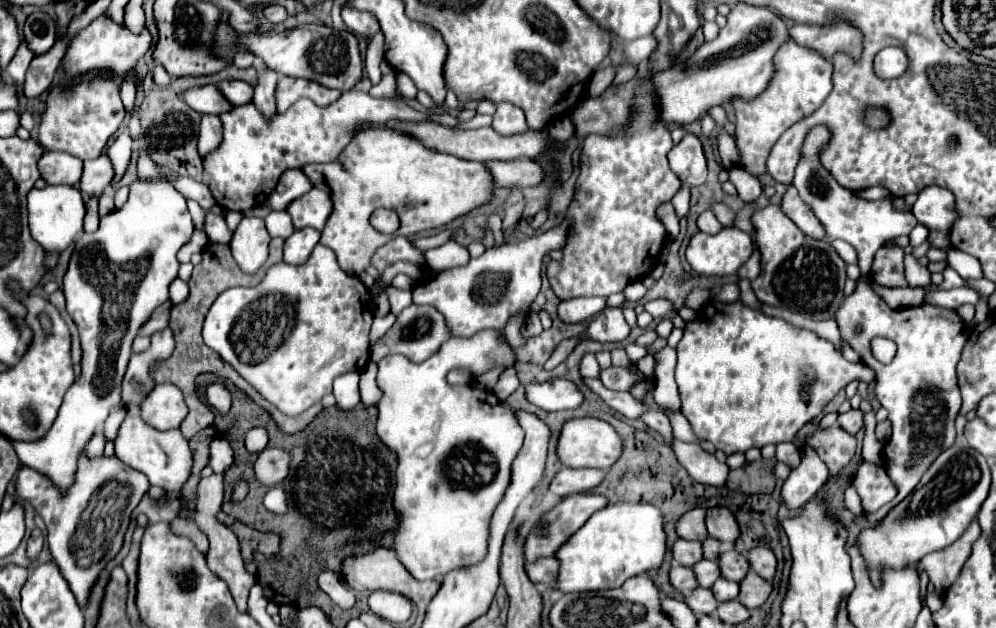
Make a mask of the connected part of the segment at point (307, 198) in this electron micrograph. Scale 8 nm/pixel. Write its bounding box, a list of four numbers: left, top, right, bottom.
[286,189,332,231]

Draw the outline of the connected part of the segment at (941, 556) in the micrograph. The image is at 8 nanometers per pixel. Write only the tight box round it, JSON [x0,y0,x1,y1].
[918,521,980,592]

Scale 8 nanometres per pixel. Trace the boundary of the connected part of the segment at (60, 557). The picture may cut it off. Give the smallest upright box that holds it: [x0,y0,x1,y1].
[16,455,150,607]

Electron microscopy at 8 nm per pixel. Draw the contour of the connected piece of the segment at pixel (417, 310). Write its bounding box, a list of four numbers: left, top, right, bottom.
[372,305,450,363]

